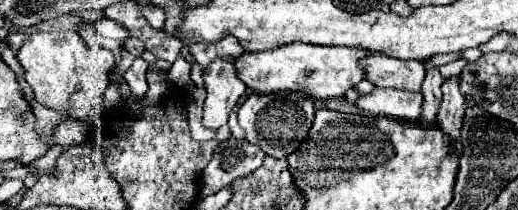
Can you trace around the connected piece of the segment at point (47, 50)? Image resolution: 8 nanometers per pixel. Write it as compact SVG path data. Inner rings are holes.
M33 32L17 52L17 58L25 68L25 80L33 88L39 104L89 124L102 118L109 70L115 65L109 50L101 46L97 52L91 50L75 32Z

